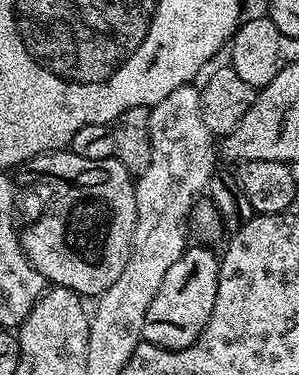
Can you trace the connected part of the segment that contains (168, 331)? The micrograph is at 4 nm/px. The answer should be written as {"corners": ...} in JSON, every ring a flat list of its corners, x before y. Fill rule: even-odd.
{"corners":[[207,246,188,247,187,251,169,266,161,282,161,290,153,294,149,310,145,310,143,340,169,350,188,348,205,330,217,302,220,257]]}

